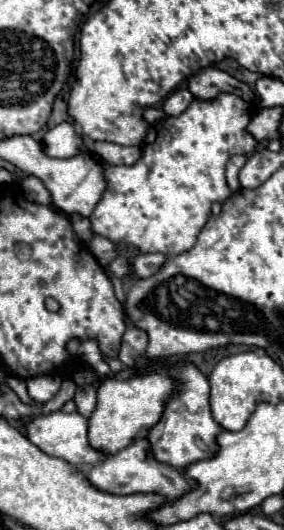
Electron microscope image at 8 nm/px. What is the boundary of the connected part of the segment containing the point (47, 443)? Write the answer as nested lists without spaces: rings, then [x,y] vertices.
[[[51,412],[51,414],[45,414],[45,416],[33,416],[27,424],[25,424],[25,430],[27,430],[27,438],[29,442],[33,442],[41,452],[49,454],[49,456],[55,456],[55,458],[61,458],[61,460],[67,460],[71,466],[95,466],[99,464],[105,456],[97,450],[93,450],[89,444],[87,444],[87,418],[83,418],[79,412],[73,412],[73,414],[67,414],[67,412]]]

